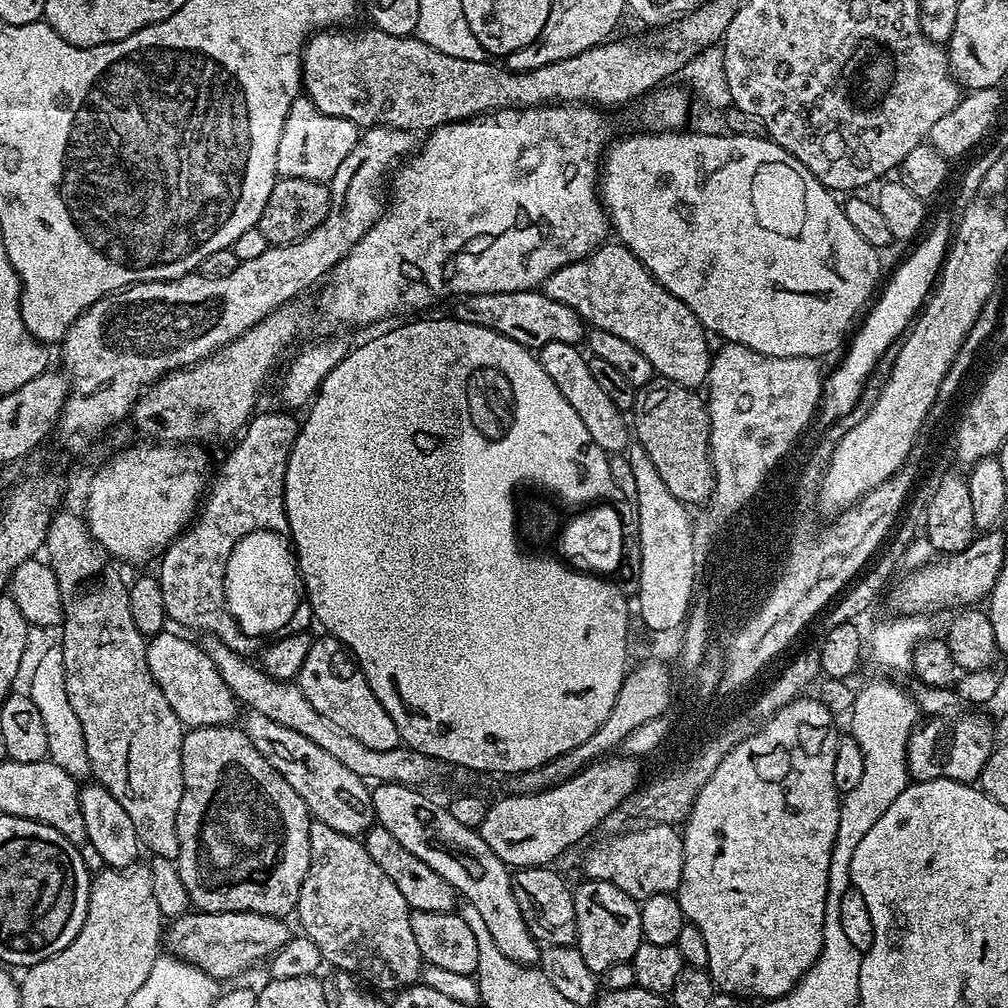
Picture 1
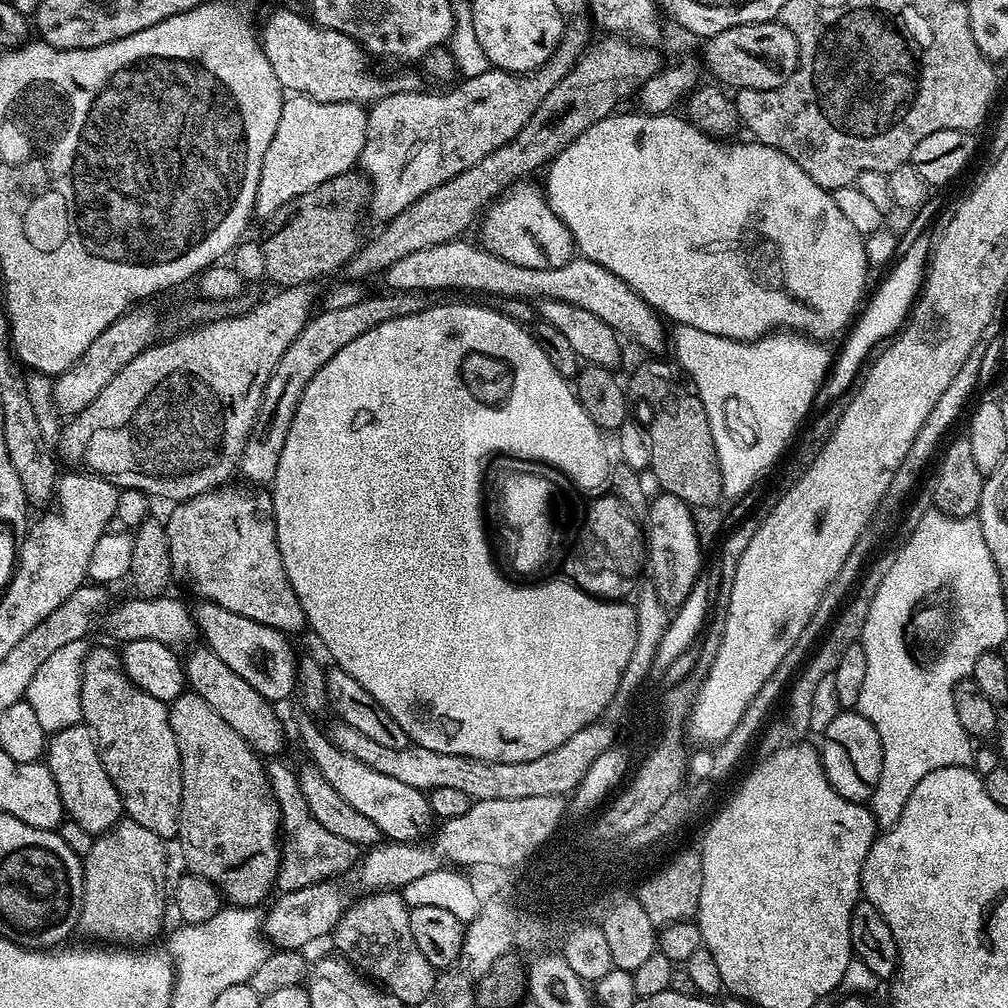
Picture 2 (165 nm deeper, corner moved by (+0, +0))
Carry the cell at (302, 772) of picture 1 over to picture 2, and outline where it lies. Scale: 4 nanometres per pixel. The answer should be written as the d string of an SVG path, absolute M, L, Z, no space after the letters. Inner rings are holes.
M207 646L193 647L188 660L183 661L184 679L191 691L197 692L210 707L225 720L229 726L239 734L249 748L261 757L272 756L284 744L285 729L279 715L272 713L273 705L258 694L258 691L250 686L241 675L236 674L218 658Z

